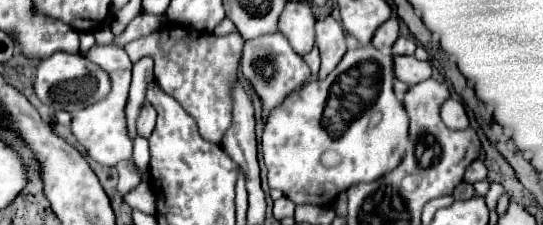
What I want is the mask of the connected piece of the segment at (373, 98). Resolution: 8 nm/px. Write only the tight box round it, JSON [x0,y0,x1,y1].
[262,44,410,206]

